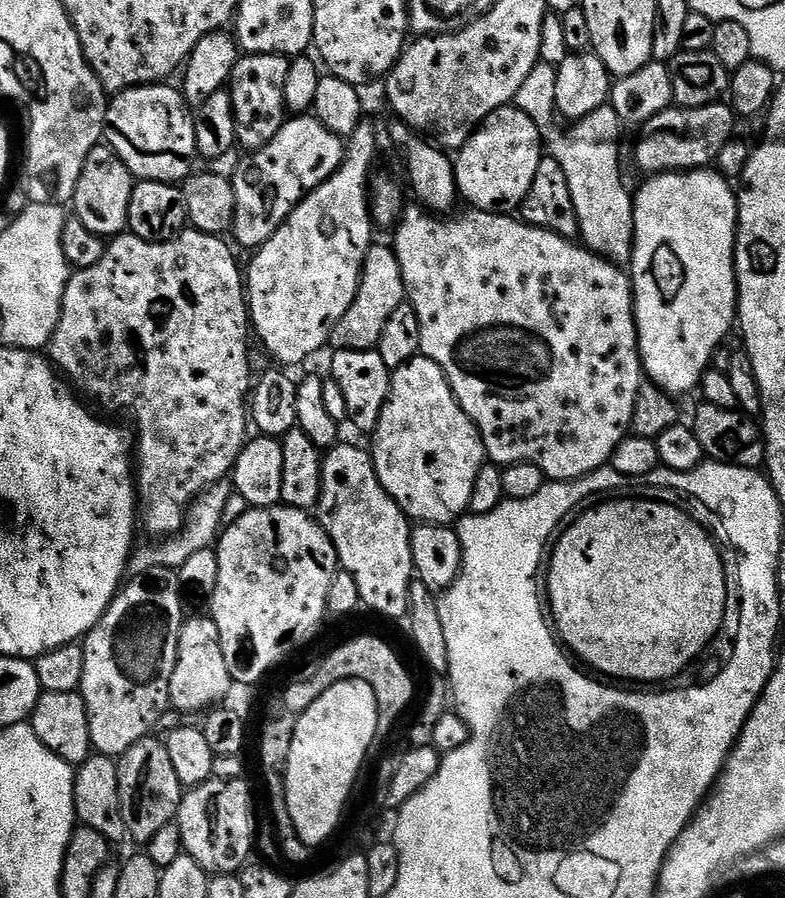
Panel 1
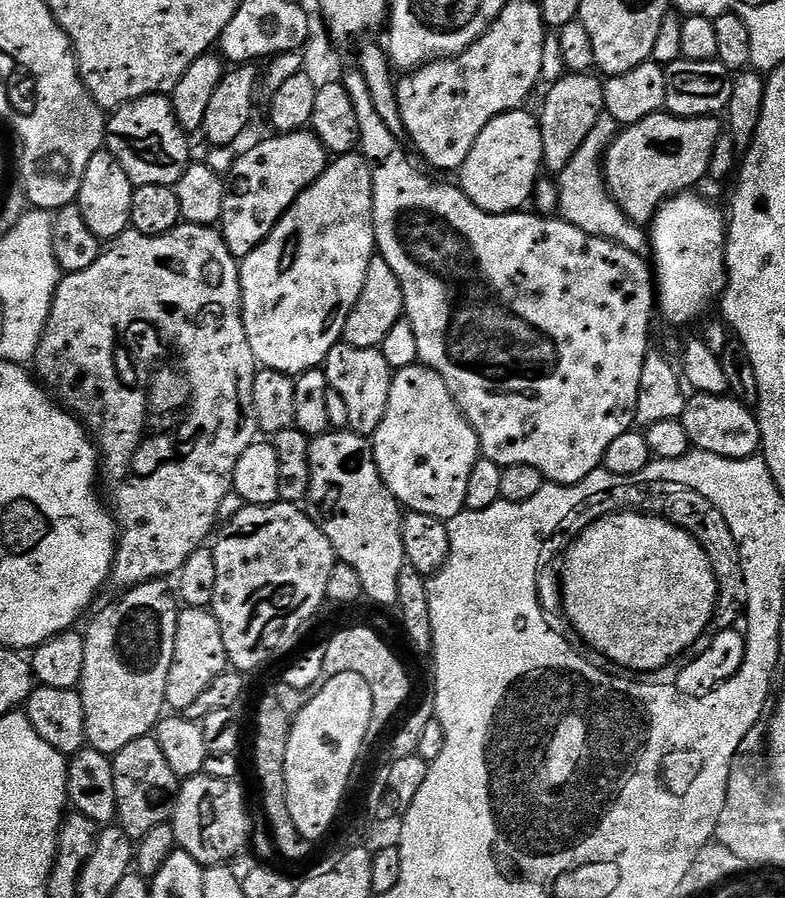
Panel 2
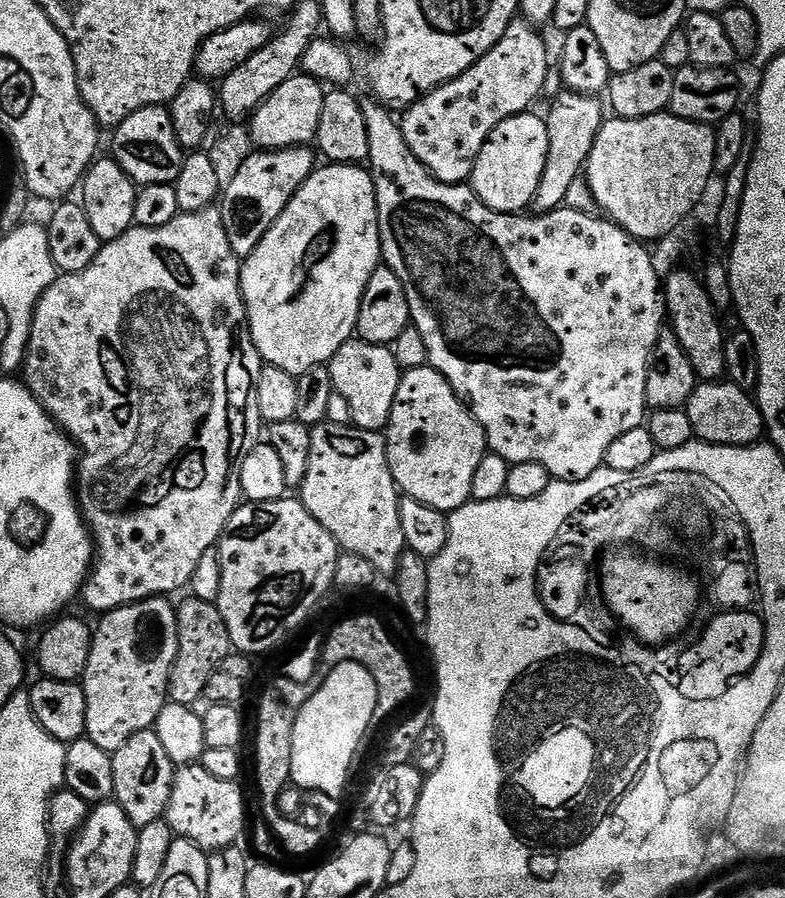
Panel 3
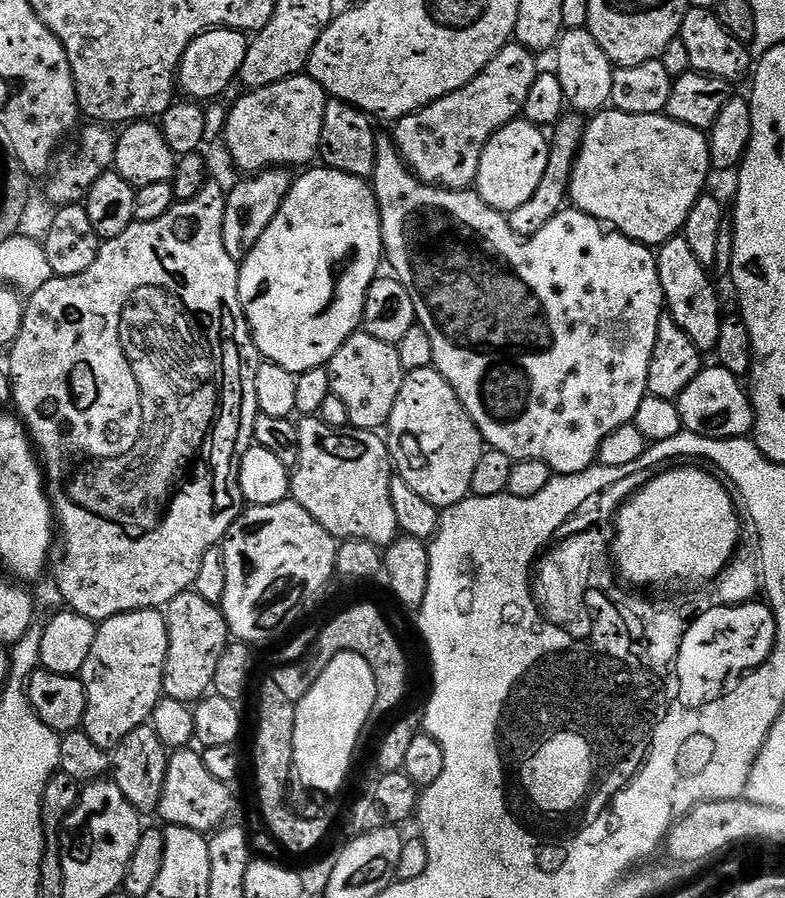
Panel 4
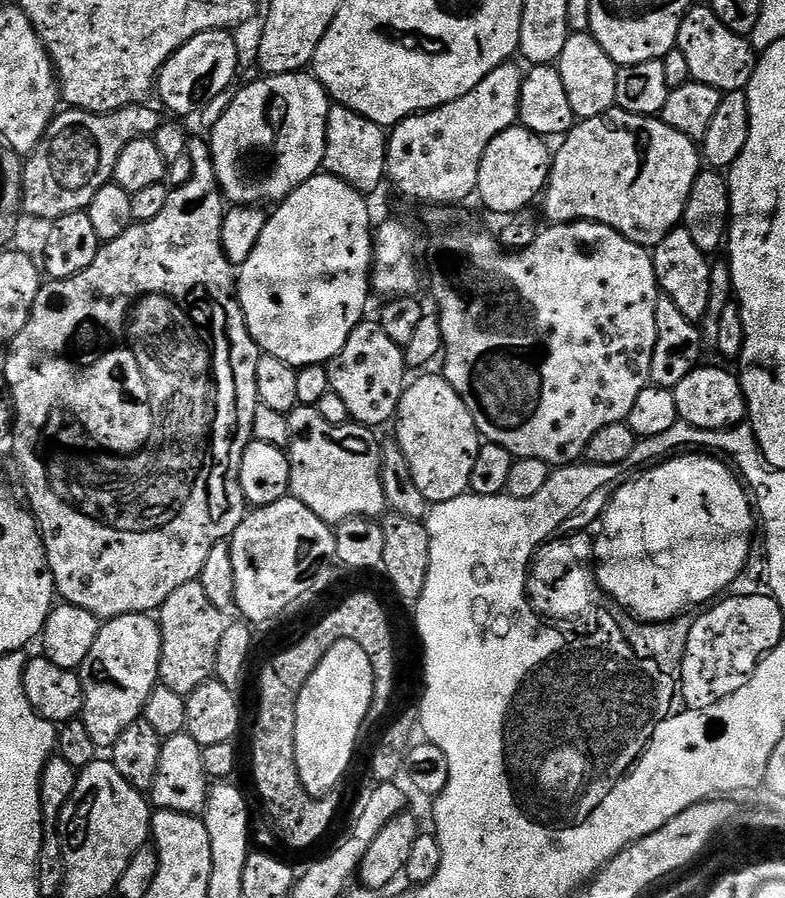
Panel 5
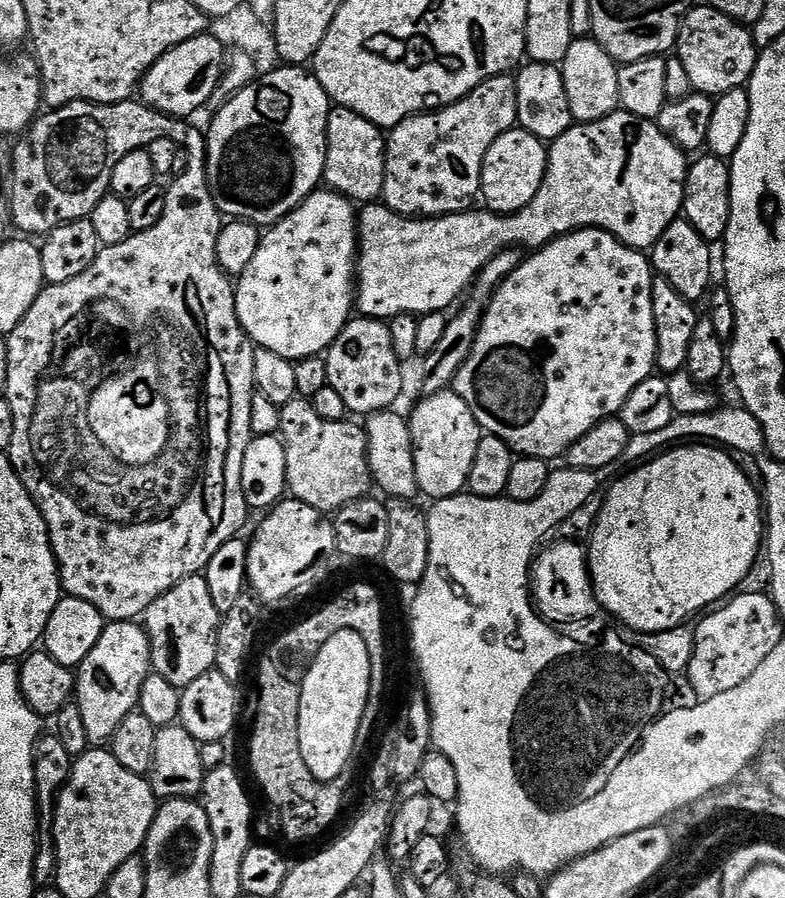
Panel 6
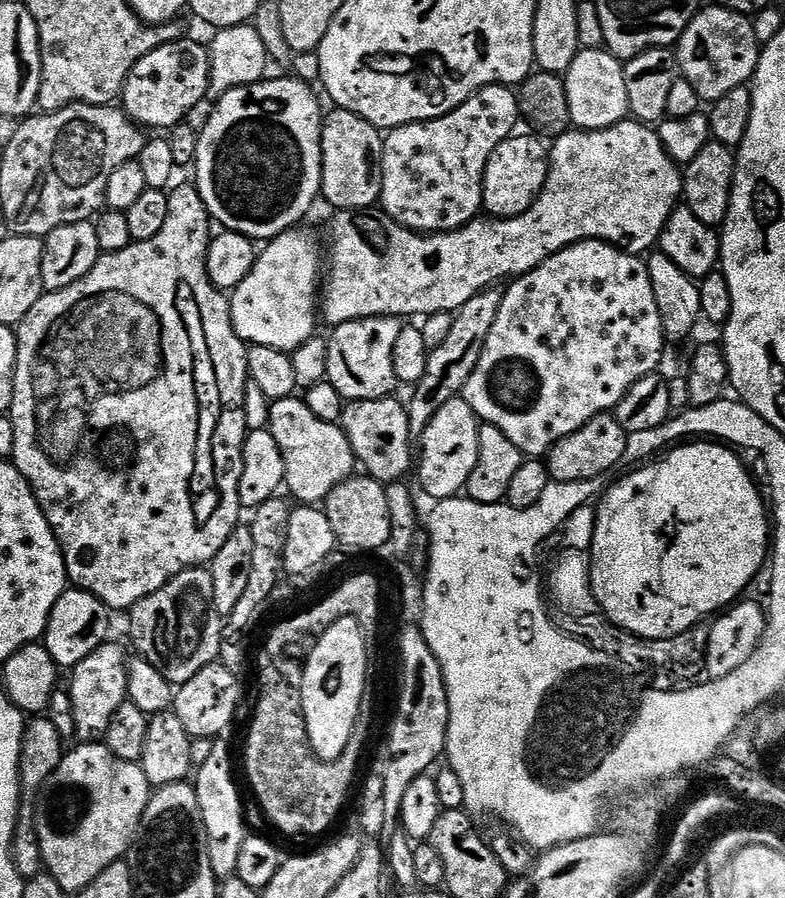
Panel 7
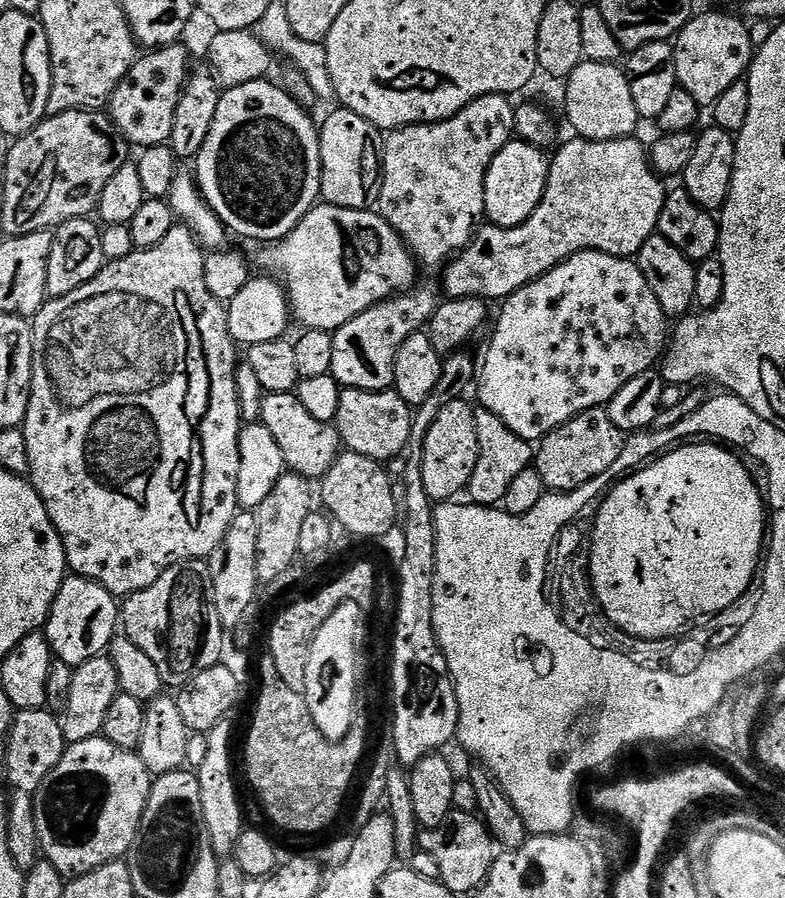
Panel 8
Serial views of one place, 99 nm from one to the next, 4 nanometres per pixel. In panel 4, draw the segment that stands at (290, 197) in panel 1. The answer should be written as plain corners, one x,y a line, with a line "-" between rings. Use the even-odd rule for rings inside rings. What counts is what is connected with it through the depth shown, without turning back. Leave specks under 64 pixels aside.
266,168
263,172
249,175
236,184
232,192
227,193
224,201
224,233
222,242
226,242
226,254
238,262
243,262
254,250
258,238
270,226
274,214
292,189
293,177
282,168

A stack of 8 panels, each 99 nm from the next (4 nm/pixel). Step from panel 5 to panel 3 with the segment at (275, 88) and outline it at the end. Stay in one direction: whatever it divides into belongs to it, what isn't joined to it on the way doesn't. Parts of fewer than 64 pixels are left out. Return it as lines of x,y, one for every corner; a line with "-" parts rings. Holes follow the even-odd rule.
297,74
291,76
282,86
274,89
270,95
261,102
259,108
250,117
251,143
260,150
275,150
278,148
299,148
308,146
315,141
318,122
322,118
322,102
324,101
325,85
313,76

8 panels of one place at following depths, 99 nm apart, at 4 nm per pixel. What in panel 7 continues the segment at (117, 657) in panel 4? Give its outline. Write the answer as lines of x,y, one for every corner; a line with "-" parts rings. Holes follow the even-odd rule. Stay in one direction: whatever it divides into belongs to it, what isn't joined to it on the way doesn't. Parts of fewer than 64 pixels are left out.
105,642
94,650
82,662
71,669
72,684
70,683
70,695
72,697
72,709
74,710
74,722
76,723
76,740
80,742
92,742
98,734
103,734
110,726
110,718
128,700
128,662
129,653
124,653
120,644

